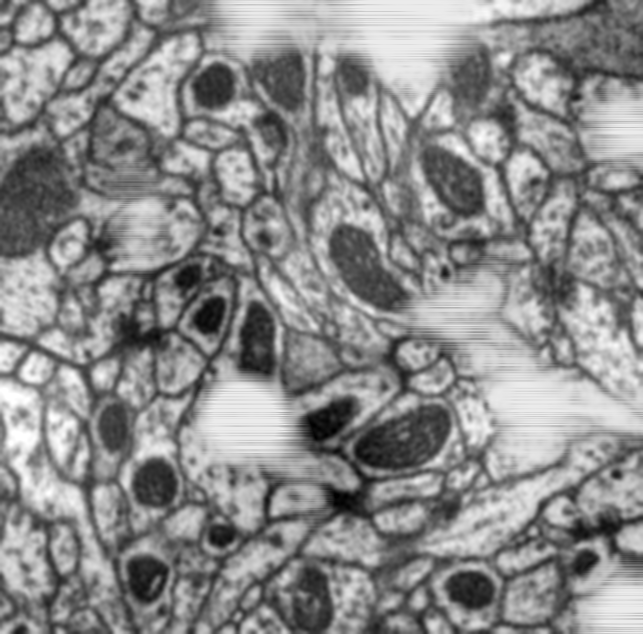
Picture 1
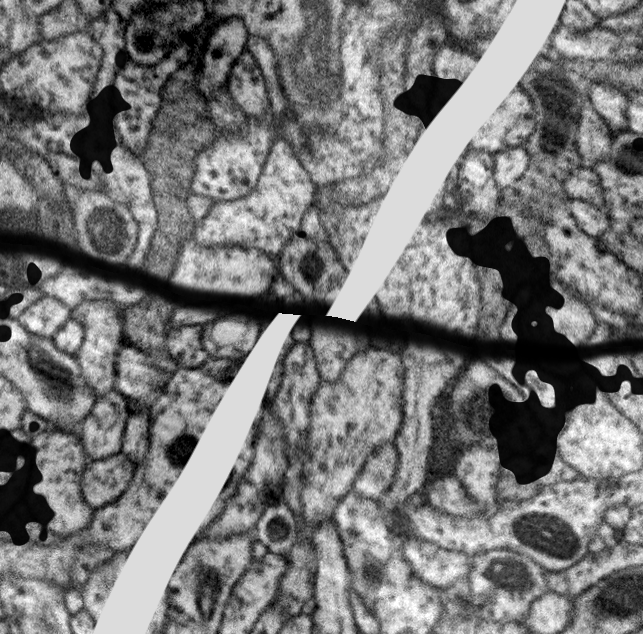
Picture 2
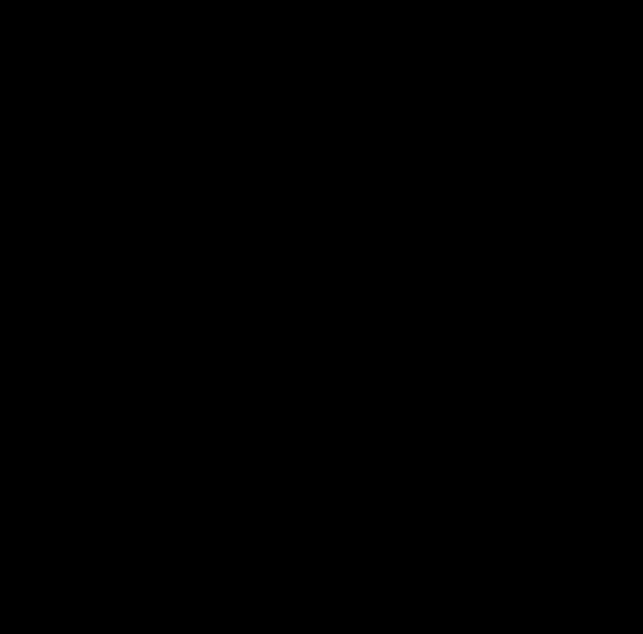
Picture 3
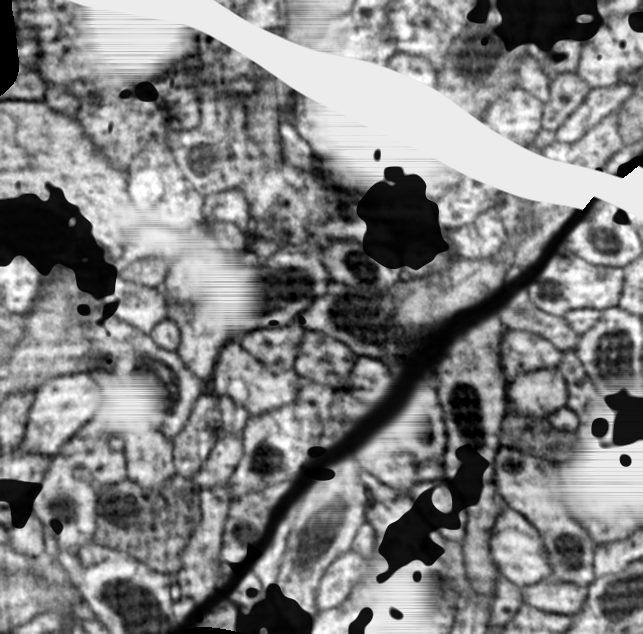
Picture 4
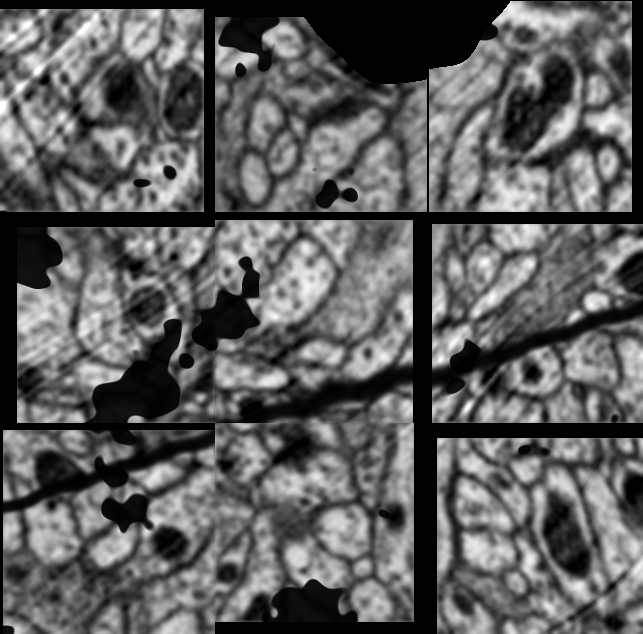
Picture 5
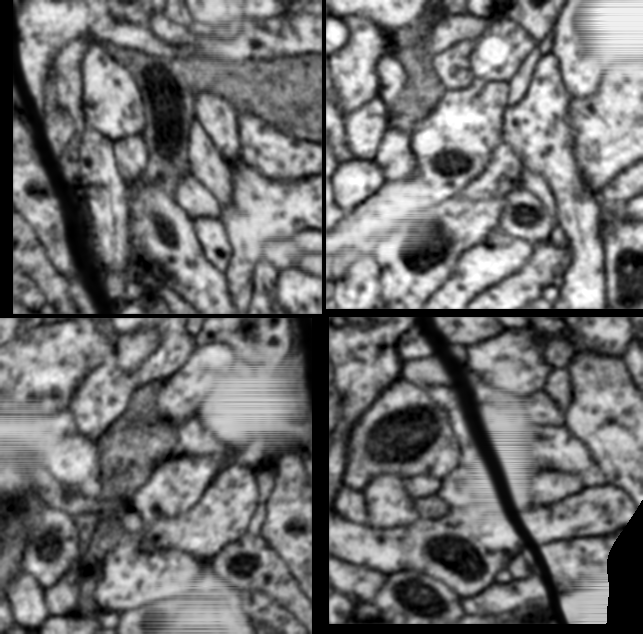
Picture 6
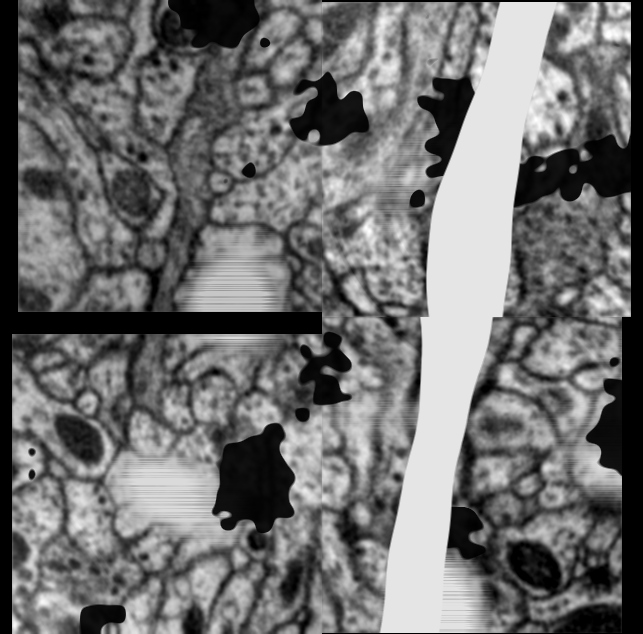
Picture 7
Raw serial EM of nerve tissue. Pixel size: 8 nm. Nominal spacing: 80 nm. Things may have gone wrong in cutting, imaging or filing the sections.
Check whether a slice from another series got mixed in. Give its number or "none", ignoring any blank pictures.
none

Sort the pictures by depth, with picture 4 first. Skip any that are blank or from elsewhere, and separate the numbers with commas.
4, 5, 7, 2, 6, 1

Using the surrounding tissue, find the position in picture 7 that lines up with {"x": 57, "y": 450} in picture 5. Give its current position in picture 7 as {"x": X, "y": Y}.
{"x": 79, "y": 418}

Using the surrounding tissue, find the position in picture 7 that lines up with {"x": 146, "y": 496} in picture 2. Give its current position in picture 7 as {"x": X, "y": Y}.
{"x": 166, "y": 533}

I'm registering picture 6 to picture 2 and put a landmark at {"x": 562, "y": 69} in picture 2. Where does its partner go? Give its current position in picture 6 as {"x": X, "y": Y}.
{"x": 169, "y": 66}

